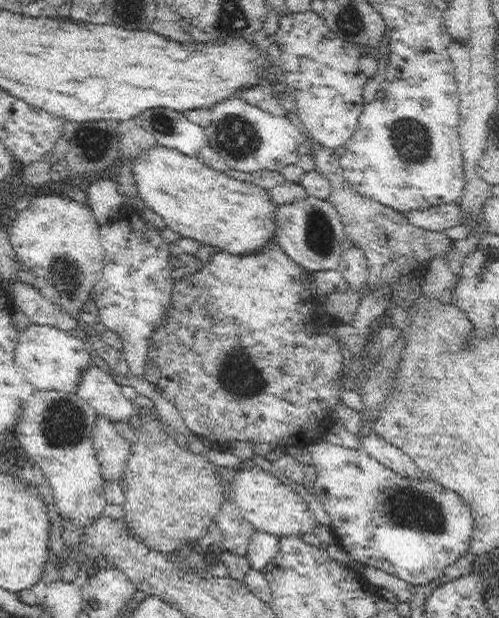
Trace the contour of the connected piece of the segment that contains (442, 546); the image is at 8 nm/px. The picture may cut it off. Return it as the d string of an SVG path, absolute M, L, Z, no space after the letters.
M322 441L310 444L305 451L311 455L311 465L317 470L312 491L333 521L332 530L337 544L352 559L382 569L412 587L435 581L450 565L468 553L473 534L472 518L470 508L458 495L432 480L406 480L382 466L363 449L355 450Z

